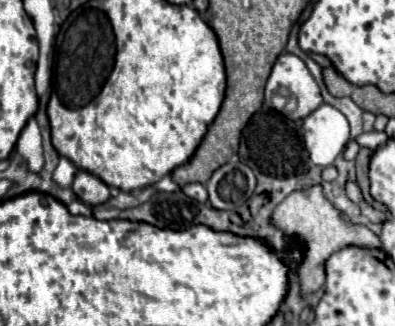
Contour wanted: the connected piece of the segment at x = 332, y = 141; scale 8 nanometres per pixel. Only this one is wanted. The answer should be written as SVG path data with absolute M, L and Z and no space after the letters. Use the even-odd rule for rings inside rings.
M322 104L303 120L302 138L310 160L330 166L350 140L348 120L334 106Z

